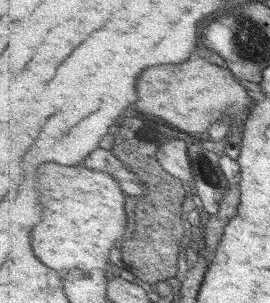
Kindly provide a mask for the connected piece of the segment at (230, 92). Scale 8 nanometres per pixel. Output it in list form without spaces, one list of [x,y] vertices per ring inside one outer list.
[[[193,57],[189,63],[157,65],[149,67],[137,83],[141,99],[135,103],[139,111],[155,115],[181,131],[193,131],[206,135],[209,125],[217,119],[245,113],[249,103],[247,89],[233,79],[229,69],[221,69],[203,57]]]

